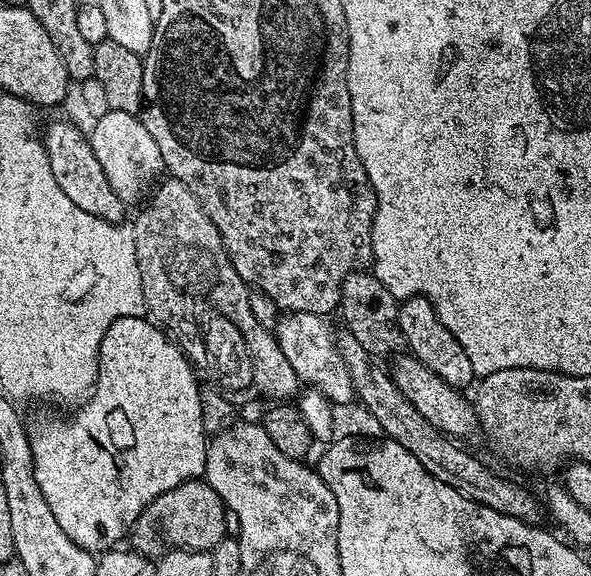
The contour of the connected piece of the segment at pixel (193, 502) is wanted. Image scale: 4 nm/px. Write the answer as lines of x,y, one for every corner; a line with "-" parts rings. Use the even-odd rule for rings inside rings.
189,478
187,482
178,484
178,488
170,488
170,492
158,496
143,510
131,527
130,538
140,542
139,549
144,552
159,548
160,534
169,542
169,547
177,550
211,552
229,533
228,522
230,518
218,492
210,488
207,480

